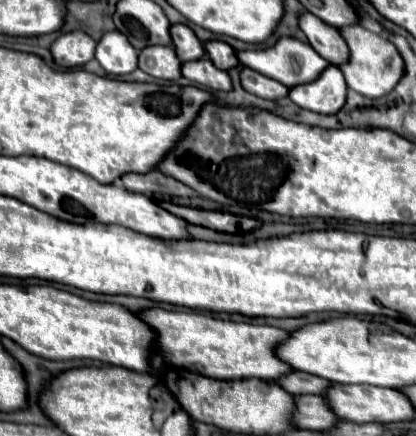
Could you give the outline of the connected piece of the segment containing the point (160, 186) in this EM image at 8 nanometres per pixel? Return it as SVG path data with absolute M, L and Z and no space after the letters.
M148 171L144 175L140 173L126 173L122 175L122 185L128 191L136 191L136 193L144 193L144 195L152 195L152 193L162 193L162 195L180 195L180 197L190 197L194 195L194 191L182 183L178 183L172 177L162 175L160 171Z

